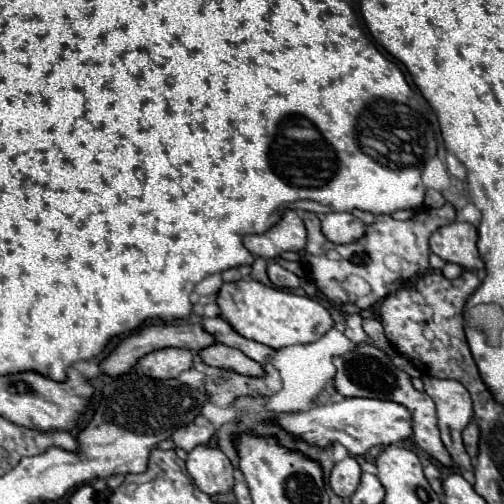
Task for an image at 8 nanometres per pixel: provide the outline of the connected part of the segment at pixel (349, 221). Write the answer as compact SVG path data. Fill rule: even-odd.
M328 213L322 219L322 233L332 243L352 243L364 233L364 223L352 213Z

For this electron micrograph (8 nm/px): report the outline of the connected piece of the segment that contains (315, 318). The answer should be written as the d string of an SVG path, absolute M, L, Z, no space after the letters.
M254 279L222 283L220 291L216 293L216 305L220 307L220 317L226 319L242 337L260 341L262 345L268 345L272 349L318 341L328 329L334 327L330 313L316 298L266 287L264 283Z

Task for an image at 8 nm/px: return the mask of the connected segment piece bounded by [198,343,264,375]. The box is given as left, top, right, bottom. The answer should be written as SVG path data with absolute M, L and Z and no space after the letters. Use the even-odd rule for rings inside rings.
M214 343L214 345L200 349L198 355L202 357L202 361L206 365L212 365L212 367L236 371L236 373L242 373L242 375L264 375L264 369L262 369L260 363L252 361L242 351L220 345L220 343Z

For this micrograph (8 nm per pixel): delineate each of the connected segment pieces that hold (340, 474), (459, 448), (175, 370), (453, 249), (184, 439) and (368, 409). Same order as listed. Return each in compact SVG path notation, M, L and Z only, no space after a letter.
M348 455L346 459L338 461L330 473L330 487L336 495L340 497L350 497L358 485L360 485L360 477L362 477L362 469L358 465L358 461Z
M424 377L424 391L432 397L438 409L438 427L444 447L460 471L472 469L470 455L462 443L462 429L472 419L472 399L468 389L450 379Z
M158 349L144 355L138 361L138 367L144 375L154 379L176 379L182 371L190 369L194 361L194 353L190 349Z
M454 221L432 233L430 249L444 261L452 261L468 271L476 271L484 269L484 261L478 253L476 241L478 241L478 231L472 223Z
M196 417L192 423L188 423L186 427L180 427L172 433L172 441L176 447L190 451L196 445L204 445L210 441L210 437L214 435L214 427L210 425L210 421L206 421L204 417Z
M346 397L330 405L318 405L316 409L310 409L304 413L284 413L278 419L278 423L286 431L296 433L320 447L326 447L338 441L352 455L364 455L370 447L400 443L412 435L410 411L404 405L396 401L366 399L366 397Z

